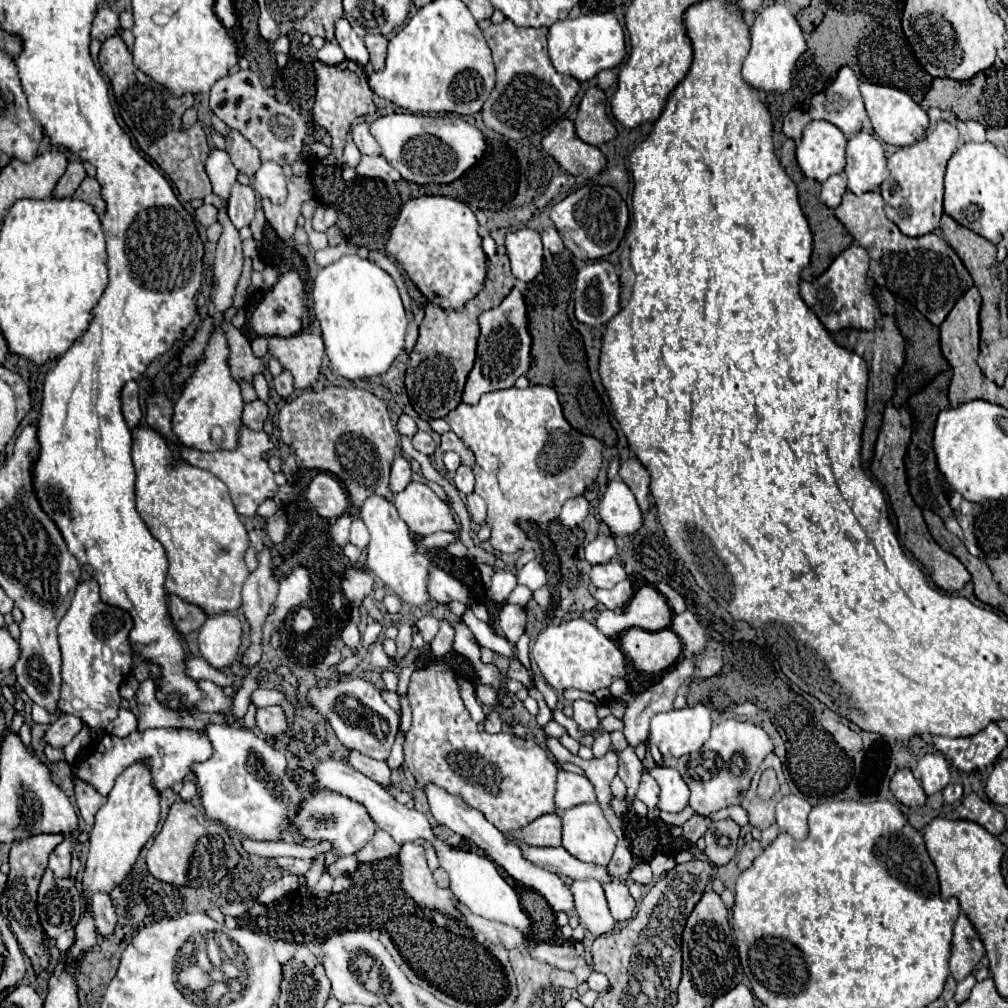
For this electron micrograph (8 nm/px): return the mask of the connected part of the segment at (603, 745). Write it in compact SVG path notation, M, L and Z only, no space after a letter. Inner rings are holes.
M598 727L592 737L594 737L594 743L592 743L594 757L604 757L610 751L610 733L604 727Z

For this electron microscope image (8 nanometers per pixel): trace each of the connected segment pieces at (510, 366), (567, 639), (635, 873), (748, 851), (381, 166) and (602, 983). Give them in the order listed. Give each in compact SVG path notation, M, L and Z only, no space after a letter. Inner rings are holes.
M512 289L510 295L490 311L484 311L480 315L480 339L478 339L478 351L476 351L476 363L468 375L462 403L476 405L478 399L484 393L510 389L514 387L514 381L522 375L526 375L530 367L530 335L526 327L526 305L520 289Z
M572 619L562 625L550 625L546 627L534 641L530 659L538 665L540 673L548 681L550 687L556 691L566 691L566 689L580 689L580 691L590 691L596 693L598 689L606 689L614 675L624 677L628 661L620 647L602 635L590 621L586 619Z
M646 863L636 865L636 867L630 871L630 875L632 875L632 879L634 879L636 883L640 883L640 885L648 885L648 883L654 881L654 875L652 875L652 871L650 871L650 867L648 867Z
M758 841L746 843L746 845L742 847L742 851L740 851L740 857L738 857L738 867L740 867L740 871L748 869L748 867L752 865L752 861L756 859L756 855L760 855L760 851L762 851L762 845L760 845Z
M364 155L362 161L356 167L356 173L362 175L362 177L372 177L372 179L382 179L382 181L398 181L398 179L402 179L400 173L384 157L368 157L368 155Z
M592 971L592 975L588 977L588 981L586 981L588 985L590 985L590 989L594 989L594 991L604 991L604 989L608 989L608 979L606 979L606 975L602 975L602 973L598 973L598 971Z

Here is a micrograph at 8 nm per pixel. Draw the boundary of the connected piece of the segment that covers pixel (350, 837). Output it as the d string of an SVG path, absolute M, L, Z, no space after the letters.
M312 789L302 797L302 803L296 811L296 817L288 819L288 825L306 841L328 841L332 845L334 857L354 855L362 849L374 835L374 821L368 815L366 807L348 799L336 791L328 789Z

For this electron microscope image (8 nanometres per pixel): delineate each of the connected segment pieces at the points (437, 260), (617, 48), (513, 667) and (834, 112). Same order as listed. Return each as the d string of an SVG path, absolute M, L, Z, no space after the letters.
M424 195L406 201L402 207L386 243L386 253L406 269L428 301L444 309L460 309L482 289L486 279L486 255L480 241L476 215L466 203L452 197Z
M594 13L576 19L556 21L548 33L548 51L550 51L552 65L560 73L572 75L578 81L588 81L598 71L612 69L622 63L626 55L624 31L612 13Z
M510 661L510 669L508 669L508 677L520 681L526 689L536 689L534 685L530 687L530 675L526 671L526 667L520 663L520 661Z
M842 67L834 83L812 97L810 119L824 119L834 123L846 137L856 135L866 119L862 95L858 91L858 77L850 67Z

